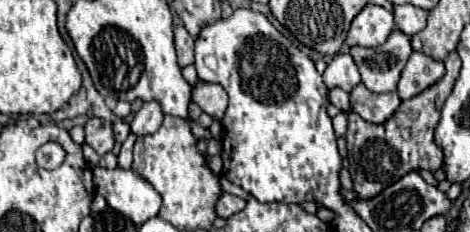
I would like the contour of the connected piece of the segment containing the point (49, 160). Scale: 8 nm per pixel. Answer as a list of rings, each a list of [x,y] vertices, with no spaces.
[[[46,142],[38,148],[36,152],[36,162],[40,168],[58,168],[64,162],[66,152],[62,150],[62,146],[58,146],[58,142]]]

